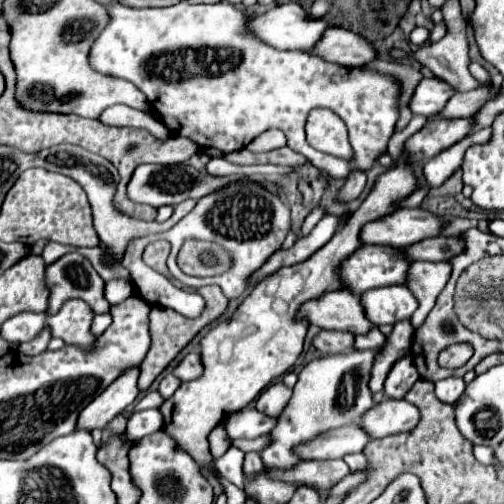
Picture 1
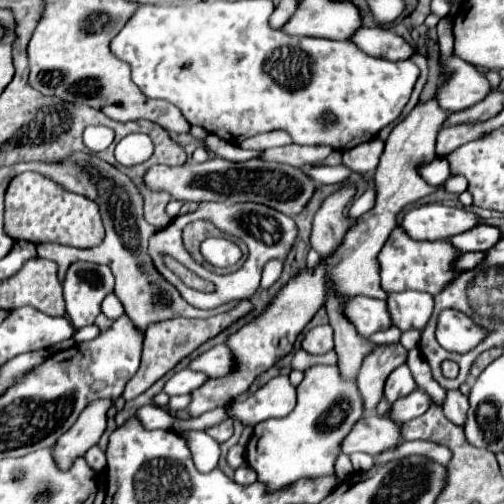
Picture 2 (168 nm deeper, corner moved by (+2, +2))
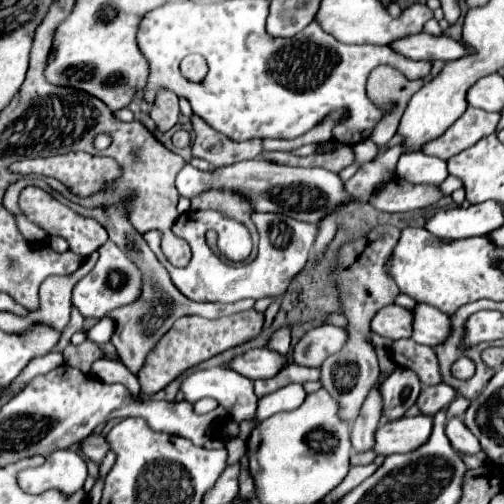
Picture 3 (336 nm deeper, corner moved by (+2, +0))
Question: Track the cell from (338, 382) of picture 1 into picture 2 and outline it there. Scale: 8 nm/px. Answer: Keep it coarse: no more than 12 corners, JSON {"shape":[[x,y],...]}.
{"shape":[[337,366],[305,370],[297,406],[253,430],[265,492],[335,474],[363,416]]}

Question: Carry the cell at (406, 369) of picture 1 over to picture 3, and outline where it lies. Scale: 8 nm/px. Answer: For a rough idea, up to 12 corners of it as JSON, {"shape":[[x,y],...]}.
{"shape":[[397,368],[383,384],[383,416],[401,418],[417,400],[421,382]]}

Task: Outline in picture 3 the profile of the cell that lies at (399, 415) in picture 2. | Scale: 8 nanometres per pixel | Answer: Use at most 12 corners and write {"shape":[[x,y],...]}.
{"shape":[[447,384],[425,386],[417,406],[423,416],[447,408],[457,392]]}

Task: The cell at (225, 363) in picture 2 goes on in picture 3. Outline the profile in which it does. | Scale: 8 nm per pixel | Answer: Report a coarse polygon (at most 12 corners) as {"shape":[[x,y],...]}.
{"shape":[[261,348],[235,356],[225,368],[249,380],[275,376],[285,356]]}

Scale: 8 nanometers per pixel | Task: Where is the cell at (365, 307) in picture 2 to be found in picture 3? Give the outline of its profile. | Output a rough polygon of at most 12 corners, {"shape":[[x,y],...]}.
{"shape":[[381,308],[371,330],[401,340],[411,336],[411,310]]}

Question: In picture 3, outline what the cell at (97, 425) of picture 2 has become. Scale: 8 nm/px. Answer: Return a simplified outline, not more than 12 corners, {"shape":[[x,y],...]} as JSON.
{"shape":[[55,450],[19,472],[19,488],[41,494],[83,488],[87,462],[77,450]]}

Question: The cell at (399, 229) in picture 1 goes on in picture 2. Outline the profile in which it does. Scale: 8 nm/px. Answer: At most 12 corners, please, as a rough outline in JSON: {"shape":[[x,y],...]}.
{"shape":[[427,204],[405,214],[417,240],[447,240],[479,224],[467,208]]}

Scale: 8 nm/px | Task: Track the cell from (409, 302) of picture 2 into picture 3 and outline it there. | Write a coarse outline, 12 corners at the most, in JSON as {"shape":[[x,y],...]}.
{"shape":[[429,304],[413,308],[417,344],[435,346],[449,336],[449,316]]}

